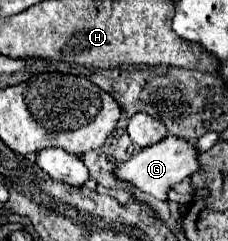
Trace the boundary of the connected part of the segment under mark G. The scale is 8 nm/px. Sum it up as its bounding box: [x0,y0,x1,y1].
[115,135,201,201]

